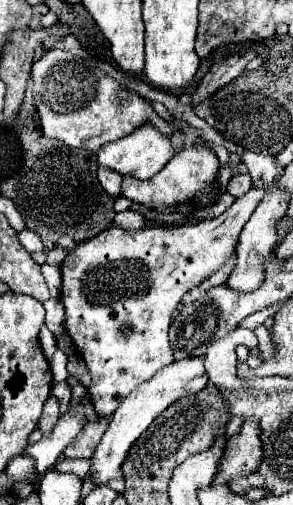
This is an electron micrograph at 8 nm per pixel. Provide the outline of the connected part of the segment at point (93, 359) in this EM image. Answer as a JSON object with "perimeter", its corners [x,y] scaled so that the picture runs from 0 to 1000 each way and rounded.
{"perimeter":[[[863,370],[829,390],[802,394],[802,402],[747,430],[659,446],[502,450],[468,461],[427,461],[420,453],[379,450],[317,473],[270,481],[249,497],[229,501],[208,521],[208,600],[222,604],[222,655],[249,671],[263,695],[283,699],[317,747],[297,774],[317,786],[317,806],[338,826],[386,822],[413,794],[454,770],[468,770],[468,762],[515,750],[549,727],[590,719],[590,691],[577,683],[577,644],[590,616],[645,572],[706,556],[788,513],[816,477],[816,461],[898,386],[898,374]]]}

